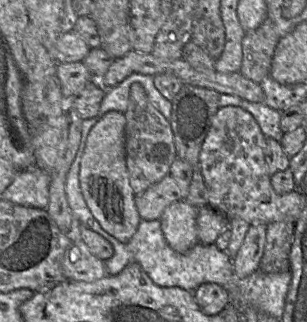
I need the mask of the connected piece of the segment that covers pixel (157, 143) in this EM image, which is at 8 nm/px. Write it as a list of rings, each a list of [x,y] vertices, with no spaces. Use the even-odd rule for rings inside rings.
[[[133,83],[130,87],[125,119],[126,167],[131,188],[138,195],[170,174],[170,166],[177,158],[177,152],[170,123],[152,105],[139,83]]]

